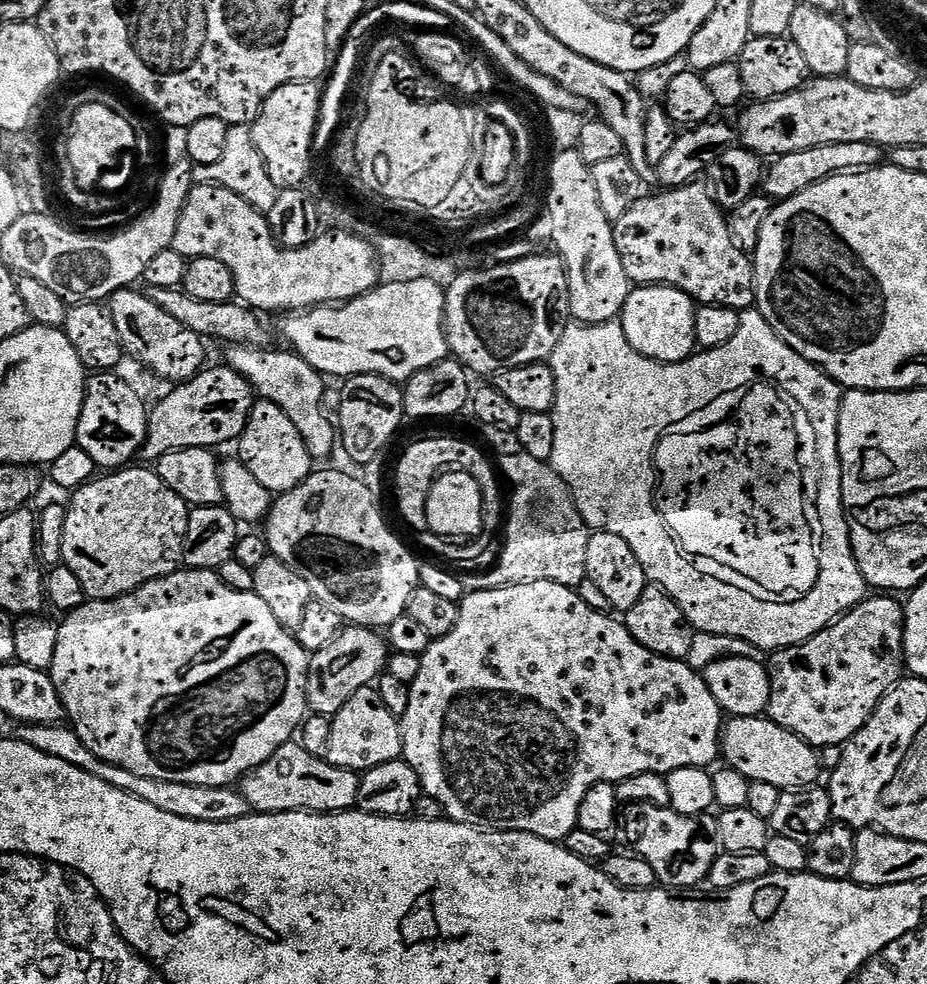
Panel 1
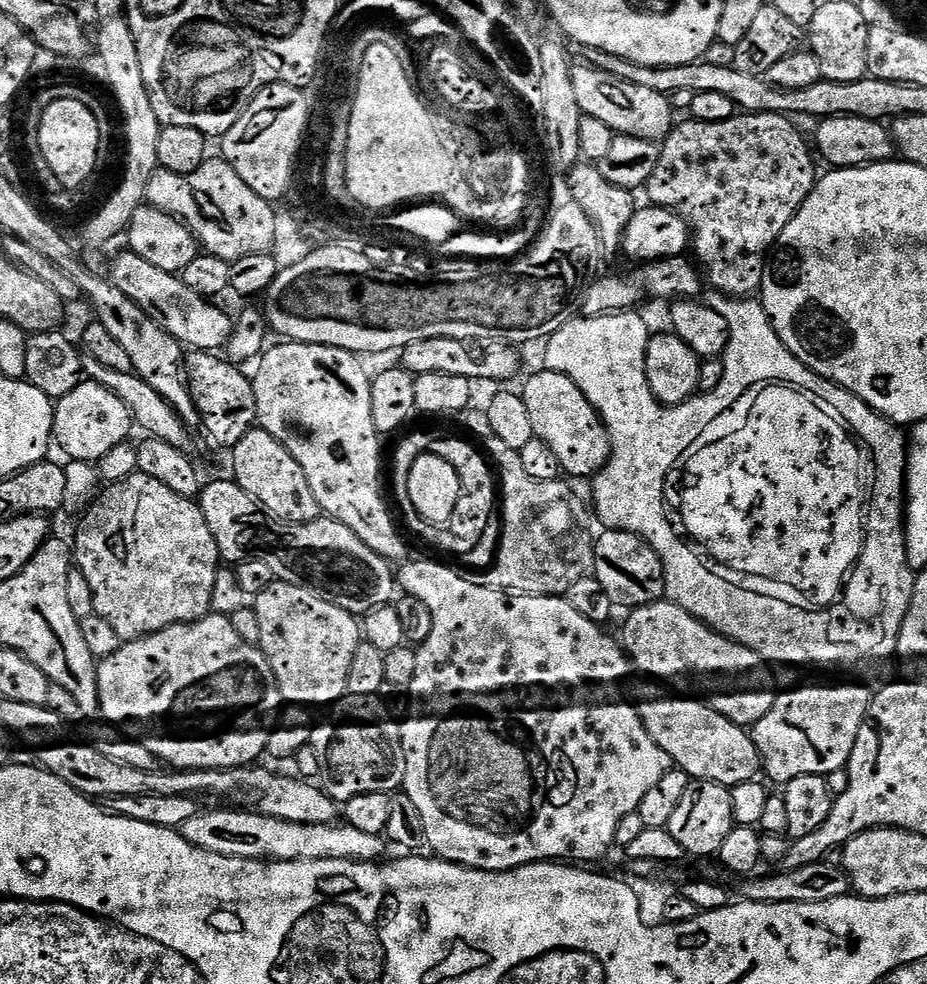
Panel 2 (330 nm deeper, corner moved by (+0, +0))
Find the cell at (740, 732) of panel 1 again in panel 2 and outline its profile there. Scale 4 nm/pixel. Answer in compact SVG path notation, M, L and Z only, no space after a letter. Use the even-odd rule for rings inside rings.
M656 696L653 700L639 701L638 711L654 742L658 742L673 765L692 780L709 780L723 788L736 790L742 782L757 779L762 765L751 735L741 725L714 711L711 704L700 700L687 700L684 696Z

